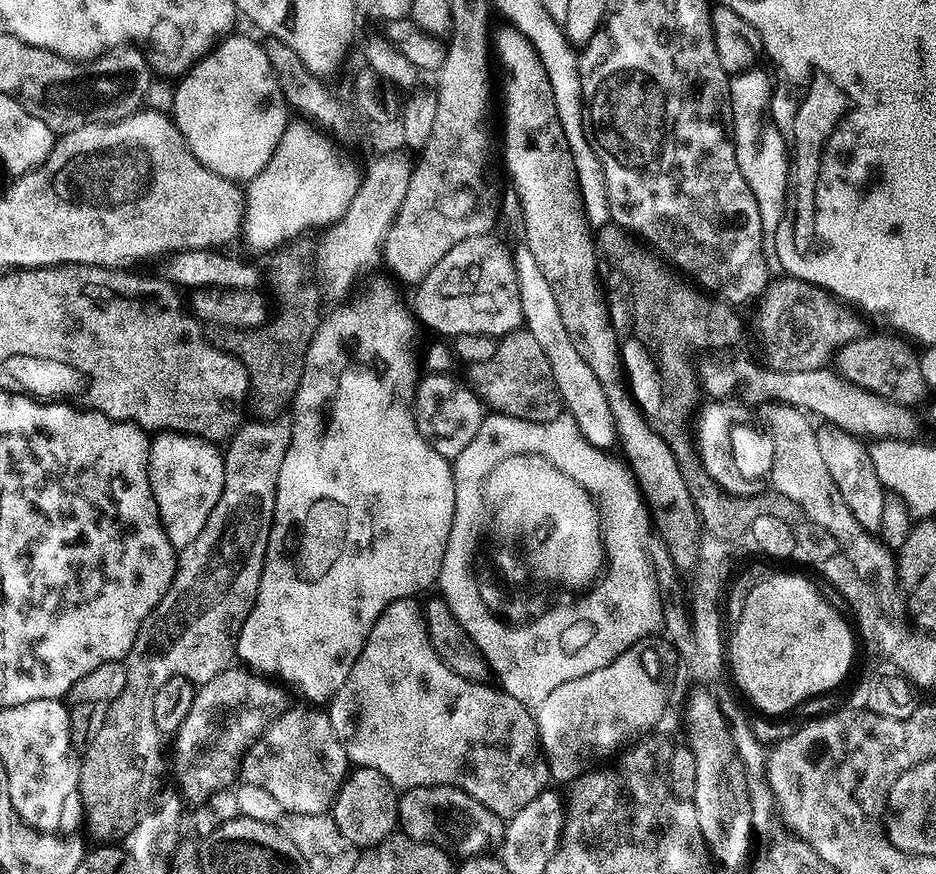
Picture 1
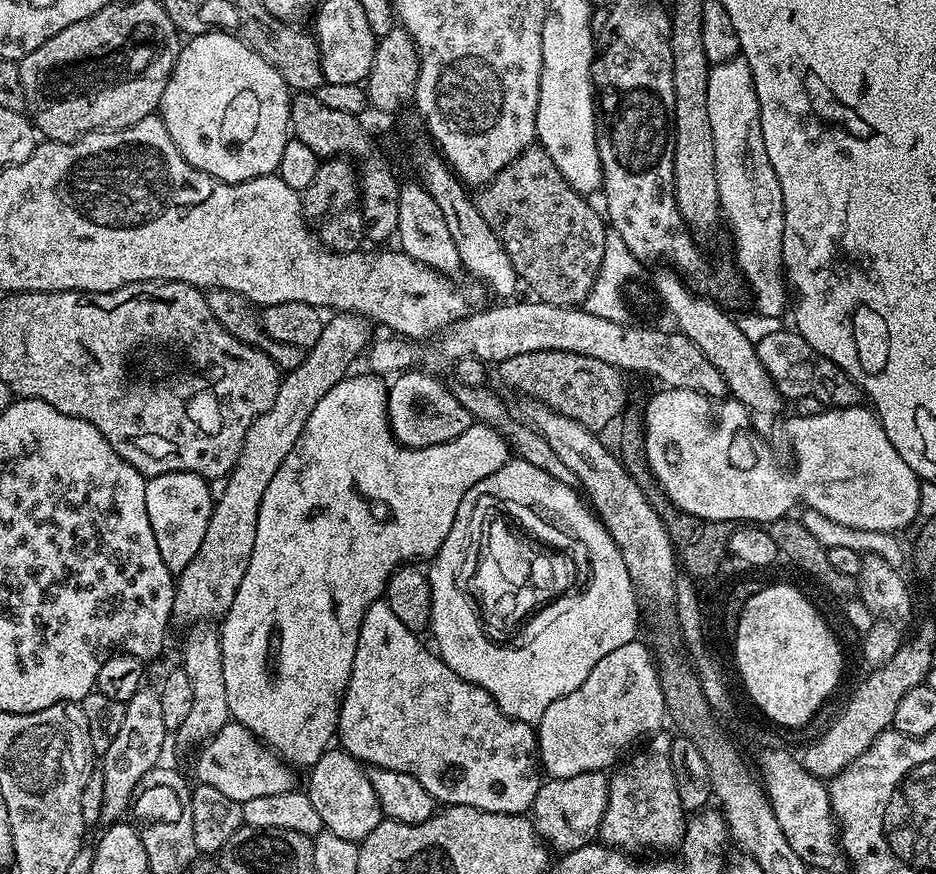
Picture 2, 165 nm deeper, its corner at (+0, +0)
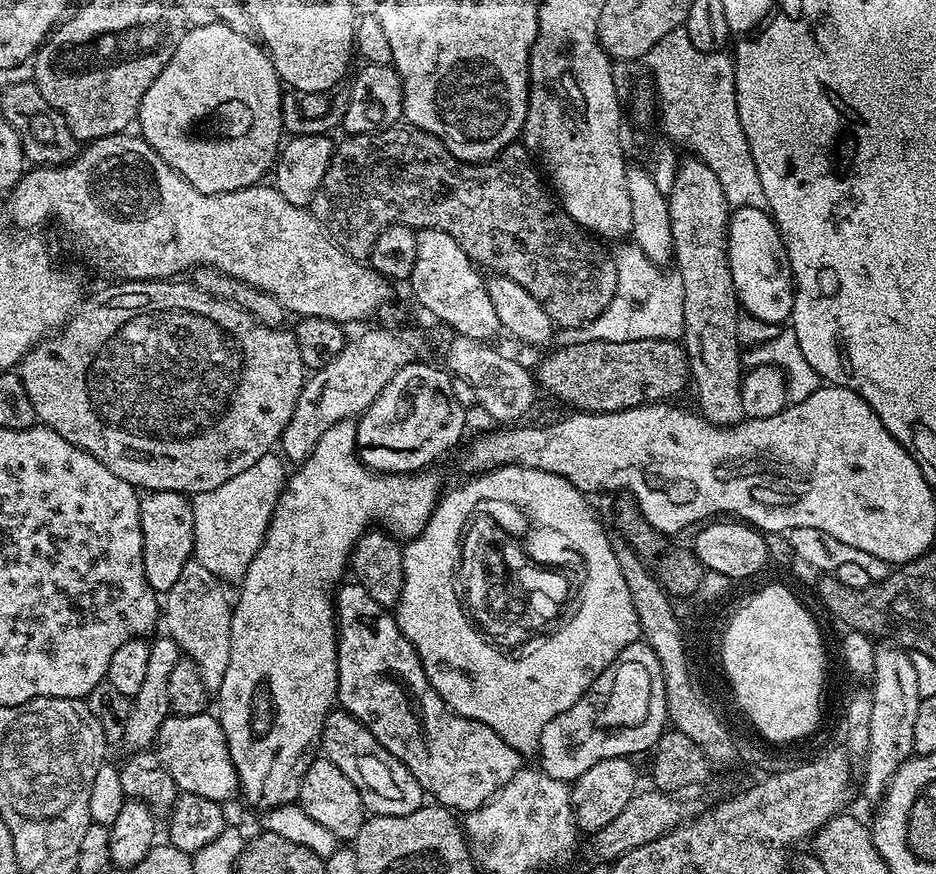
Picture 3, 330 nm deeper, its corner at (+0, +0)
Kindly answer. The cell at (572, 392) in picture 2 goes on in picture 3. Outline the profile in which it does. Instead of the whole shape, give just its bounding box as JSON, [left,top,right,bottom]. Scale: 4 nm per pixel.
[534,340,690,412]

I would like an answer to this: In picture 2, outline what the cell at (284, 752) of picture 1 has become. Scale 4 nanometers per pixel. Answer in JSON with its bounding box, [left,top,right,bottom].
[195,722,297,804]

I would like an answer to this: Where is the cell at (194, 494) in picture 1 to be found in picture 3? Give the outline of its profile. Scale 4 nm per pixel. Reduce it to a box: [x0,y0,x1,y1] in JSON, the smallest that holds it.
[140,492,194,594]

